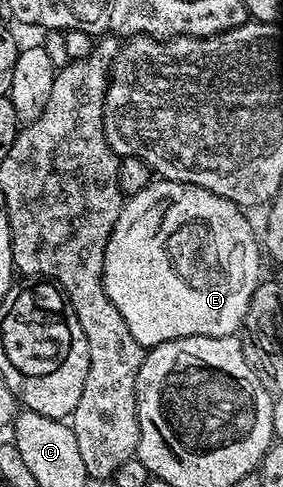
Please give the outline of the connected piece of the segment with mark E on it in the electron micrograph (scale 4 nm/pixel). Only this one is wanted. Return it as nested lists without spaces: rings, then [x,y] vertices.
[[[154,178],[139,193],[128,196],[122,202],[121,212],[113,226],[113,232],[109,234],[109,239],[105,242],[105,253],[101,257],[101,280],[105,286],[107,297],[119,309],[123,321],[127,321],[127,329],[131,329],[131,337],[139,341],[143,348],[154,347],[163,341],[171,341],[179,337],[227,337],[236,336],[237,330],[241,331],[243,324],[250,314],[253,302],[253,283],[257,281],[257,272],[263,262],[262,247],[256,243],[253,225],[246,217],[244,210],[236,203],[225,203],[227,197],[219,197],[199,185],[190,183],[180,183],[174,179]]]

